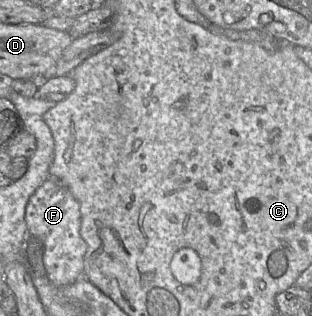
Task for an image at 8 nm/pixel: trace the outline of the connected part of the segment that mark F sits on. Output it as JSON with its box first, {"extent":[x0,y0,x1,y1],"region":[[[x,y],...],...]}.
{"extent":[26,177,87,286],"region":[[[49,177],[31,195],[26,205],[27,234],[43,244],[43,263],[46,277],[57,286],[74,283],[83,277],[87,244],[80,234],[81,212],[78,201],[58,179]]]}

